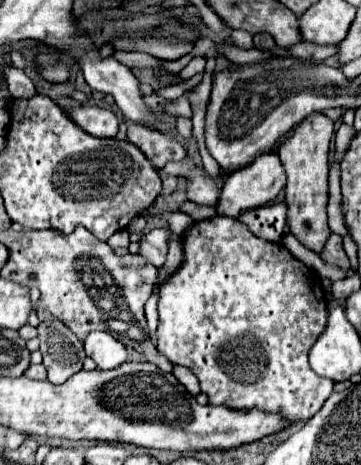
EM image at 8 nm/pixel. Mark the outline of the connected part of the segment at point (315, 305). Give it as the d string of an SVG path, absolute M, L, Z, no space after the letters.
M213 217L213 219L205 219L205 221L195 221L191 227L185 229L181 243L183 243L183 263L161 285L161 291L159 291L157 351L161 355L165 355L171 363L189 367L195 373L195 377L199 379L201 391L209 397L211 405L225 405L231 409L259 409L263 413L279 415L281 419L291 421L291 423L305 423L311 415L315 415L323 407L325 399L333 393L333 381L319 377L309 367L309 361L307 361L309 347L317 341L317 335L321 335L321 331L325 329L325 319L327 319L327 315L325 315L327 301L325 301L321 277L317 273L313 273L313 269L303 265L301 261L299 261L299 271L297 271L297 259L283 245L263 241L261 237L253 235L245 223L241 223L239 219L231 219L231 217Z

